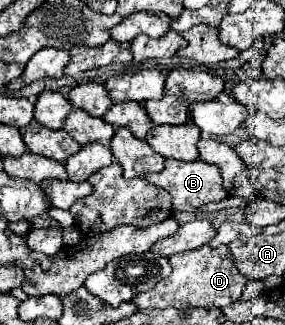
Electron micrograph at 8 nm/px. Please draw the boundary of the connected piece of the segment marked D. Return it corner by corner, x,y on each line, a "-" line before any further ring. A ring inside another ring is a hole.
201,247
197,251
185,251
179,255
171,255
171,275
159,281
153,289
147,293
141,293
133,301
137,303
139,309
165,309
165,307
175,307
175,309
193,309
193,307
225,307
231,305
231,301
237,301
247,285
245,275
237,269
233,263
233,257
229,253
229,247

